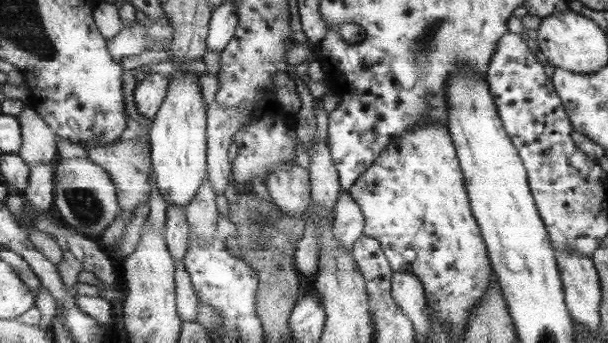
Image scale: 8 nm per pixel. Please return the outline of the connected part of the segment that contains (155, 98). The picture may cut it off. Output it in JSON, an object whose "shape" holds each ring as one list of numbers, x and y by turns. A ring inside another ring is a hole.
{"shape":[[155,73,137,83,134,91,134,101,138,112,145,118,154,120,166,100,169,87,170,77]]}

